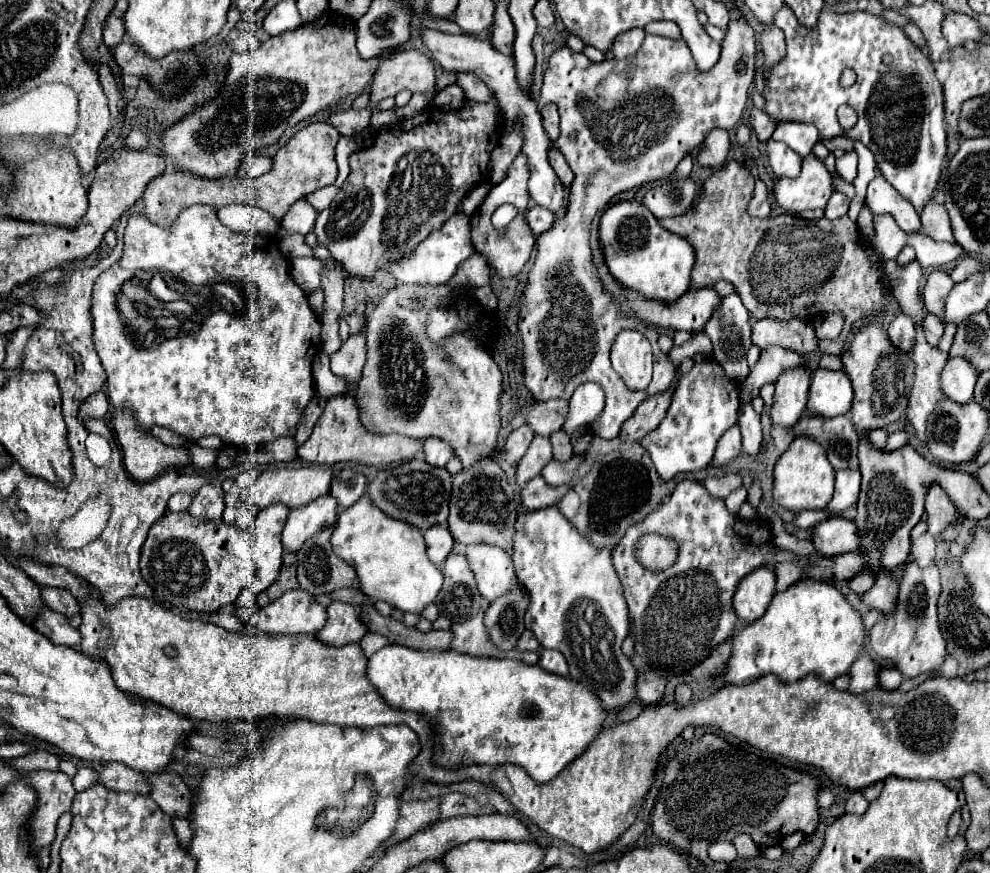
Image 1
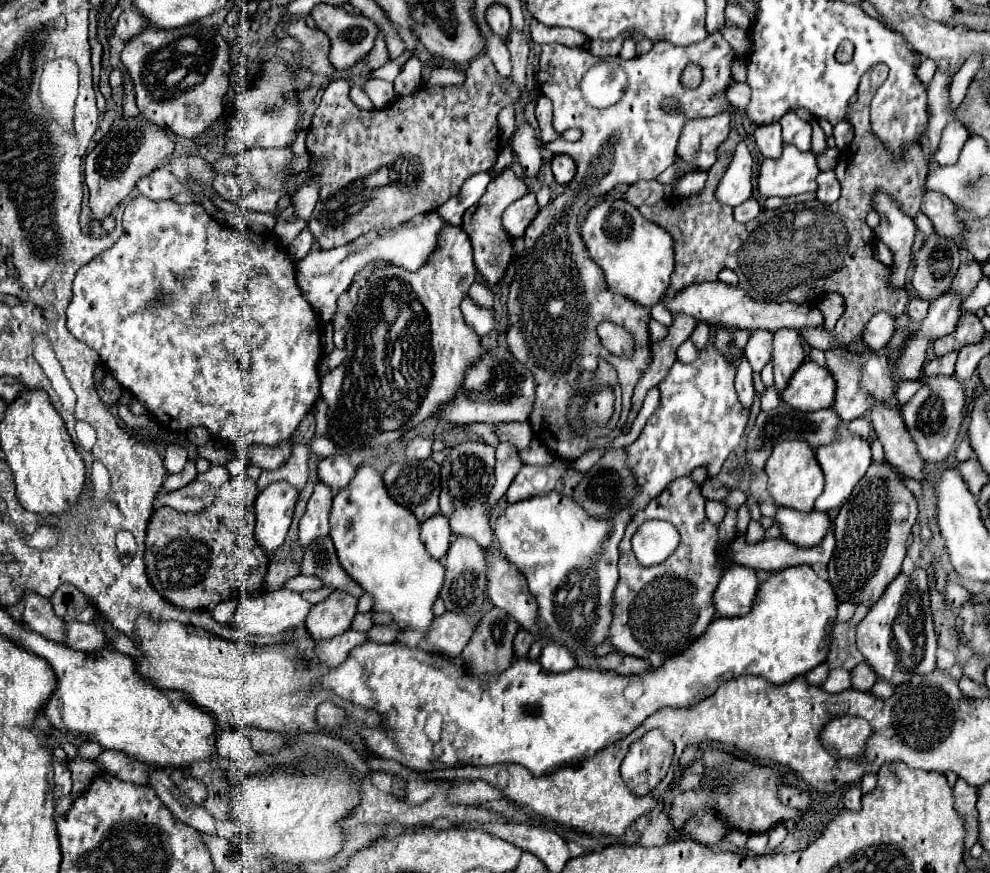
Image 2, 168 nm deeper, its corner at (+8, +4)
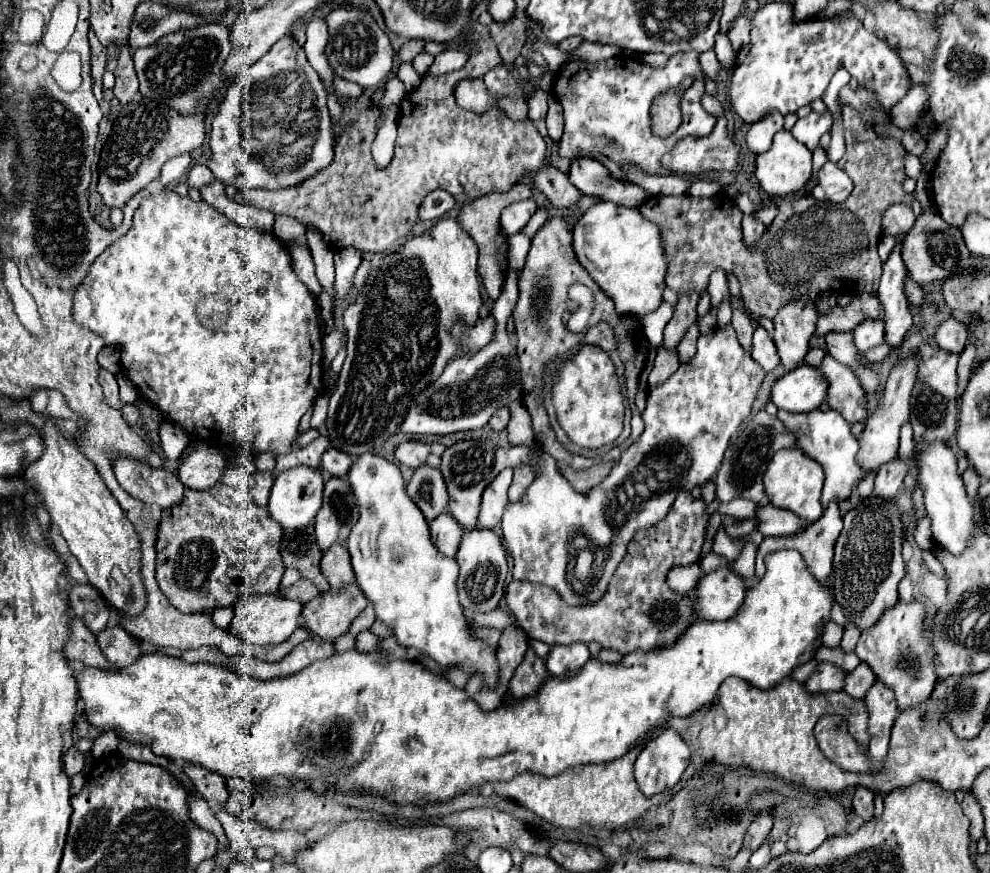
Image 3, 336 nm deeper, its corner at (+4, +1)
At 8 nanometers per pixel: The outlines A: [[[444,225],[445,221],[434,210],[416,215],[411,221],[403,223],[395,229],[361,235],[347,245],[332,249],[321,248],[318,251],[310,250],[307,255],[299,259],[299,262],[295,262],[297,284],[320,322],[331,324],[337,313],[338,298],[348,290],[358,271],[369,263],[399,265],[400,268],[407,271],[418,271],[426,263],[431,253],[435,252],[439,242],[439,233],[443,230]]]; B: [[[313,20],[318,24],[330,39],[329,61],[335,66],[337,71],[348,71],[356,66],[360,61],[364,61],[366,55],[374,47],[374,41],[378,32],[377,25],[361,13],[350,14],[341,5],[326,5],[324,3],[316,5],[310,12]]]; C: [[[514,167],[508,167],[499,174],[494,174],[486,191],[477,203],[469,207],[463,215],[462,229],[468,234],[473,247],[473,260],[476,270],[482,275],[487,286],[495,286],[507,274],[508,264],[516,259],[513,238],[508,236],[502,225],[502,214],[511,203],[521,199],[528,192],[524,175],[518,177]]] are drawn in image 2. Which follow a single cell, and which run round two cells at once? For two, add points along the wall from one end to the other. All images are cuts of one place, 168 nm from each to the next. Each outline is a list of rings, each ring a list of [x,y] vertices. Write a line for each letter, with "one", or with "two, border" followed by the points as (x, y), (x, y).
A: one
B: one
C: one

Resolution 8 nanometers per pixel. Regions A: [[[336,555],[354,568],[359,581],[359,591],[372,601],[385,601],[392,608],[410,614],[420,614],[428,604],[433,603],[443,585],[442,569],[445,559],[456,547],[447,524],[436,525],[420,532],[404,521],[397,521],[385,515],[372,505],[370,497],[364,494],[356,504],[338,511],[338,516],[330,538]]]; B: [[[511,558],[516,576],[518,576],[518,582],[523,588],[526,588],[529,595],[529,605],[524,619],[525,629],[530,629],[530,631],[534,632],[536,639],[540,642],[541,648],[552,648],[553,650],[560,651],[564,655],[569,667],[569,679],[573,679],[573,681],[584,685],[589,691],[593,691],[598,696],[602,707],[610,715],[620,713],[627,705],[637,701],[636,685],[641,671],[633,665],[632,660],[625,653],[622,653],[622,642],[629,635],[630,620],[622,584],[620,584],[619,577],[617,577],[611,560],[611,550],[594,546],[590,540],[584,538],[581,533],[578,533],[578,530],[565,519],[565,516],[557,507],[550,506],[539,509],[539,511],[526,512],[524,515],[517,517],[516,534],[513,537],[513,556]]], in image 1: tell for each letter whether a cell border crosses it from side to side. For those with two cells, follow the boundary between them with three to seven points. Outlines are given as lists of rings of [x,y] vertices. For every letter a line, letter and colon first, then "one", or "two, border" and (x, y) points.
A: two, border (423, 532), (422, 538), (426, 556), (441, 569)
B: one

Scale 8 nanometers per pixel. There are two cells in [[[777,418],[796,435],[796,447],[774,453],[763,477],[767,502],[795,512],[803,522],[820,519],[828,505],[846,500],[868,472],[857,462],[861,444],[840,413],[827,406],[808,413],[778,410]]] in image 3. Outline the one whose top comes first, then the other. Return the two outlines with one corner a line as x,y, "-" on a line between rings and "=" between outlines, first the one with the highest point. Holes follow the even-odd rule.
827,406
808,413
792,413
779,409
777,414
777,418
784,422
788,431
796,435
796,447
820,463
825,474
820,497
822,510
827,510
828,505
833,502
846,500
852,494
852,490
857,488
860,480
866,478
868,474
857,462
861,444
859,437
851,432
851,424
848,424
836,410
=
797,447
786,448
774,453
763,477
767,502
795,512
803,522
813,523
820,519
823,513
821,508
821,492
825,474
820,463
810,458

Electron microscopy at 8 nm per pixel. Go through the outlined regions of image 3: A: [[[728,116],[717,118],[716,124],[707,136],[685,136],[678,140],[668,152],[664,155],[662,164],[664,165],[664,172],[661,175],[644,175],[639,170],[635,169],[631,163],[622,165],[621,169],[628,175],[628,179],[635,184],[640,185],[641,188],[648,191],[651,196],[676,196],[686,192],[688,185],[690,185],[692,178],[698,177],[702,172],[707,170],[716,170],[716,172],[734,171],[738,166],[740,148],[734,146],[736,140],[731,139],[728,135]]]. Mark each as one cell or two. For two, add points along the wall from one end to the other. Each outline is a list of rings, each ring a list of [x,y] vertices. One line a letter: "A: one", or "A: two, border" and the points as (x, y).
A: two, border (664, 172), (668, 171), (690, 178)

